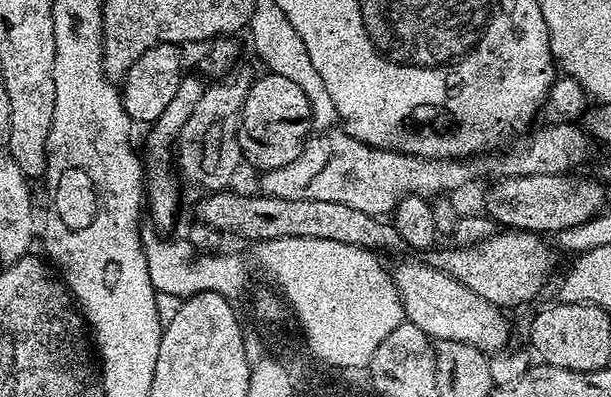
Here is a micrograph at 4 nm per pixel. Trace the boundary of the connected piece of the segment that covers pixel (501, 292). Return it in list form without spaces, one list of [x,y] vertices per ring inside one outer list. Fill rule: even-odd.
[[[503,229],[474,245],[457,245],[456,250],[431,248],[421,255],[420,261],[451,274],[456,281],[464,284],[464,288],[472,288],[476,296],[488,300],[493,306],[522,306],[545,288],[554,270],[554,254],[546,241],[543,235],[532,234],[529,230]]]

